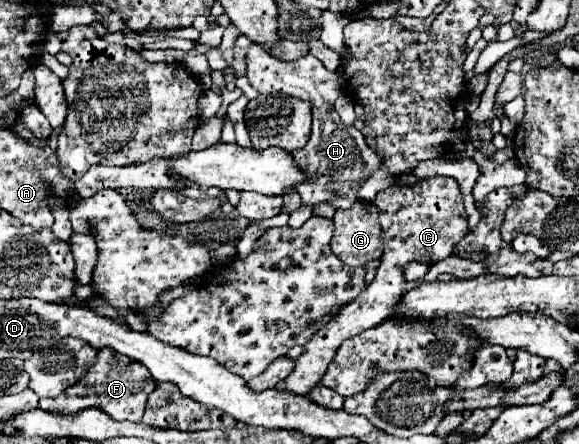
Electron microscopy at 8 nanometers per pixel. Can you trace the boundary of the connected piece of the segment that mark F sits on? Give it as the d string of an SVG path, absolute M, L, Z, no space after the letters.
M101 349L97 353L97 363L89 373L79 381L79 385L73 385L63 393L63 397L57 397L55 401L51 399L39 399L39 409L49 411L61 411L61 413L77 413L87 407L97 407L109 413L115 421L141 421L145 405L147 405L147 395L155 389L155 381L151 373L139 365L137 361L131 361L129 357L123 357L115 353L113 349Z

